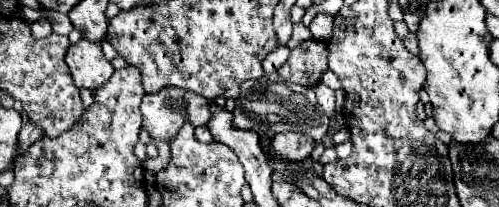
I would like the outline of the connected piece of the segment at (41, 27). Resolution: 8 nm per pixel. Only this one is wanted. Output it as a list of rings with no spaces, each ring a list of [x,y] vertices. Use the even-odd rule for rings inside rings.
[[[37,20],[31,24],[31,34],[35,38],[45,38],[51,34],[51,24],[47,20]]]

